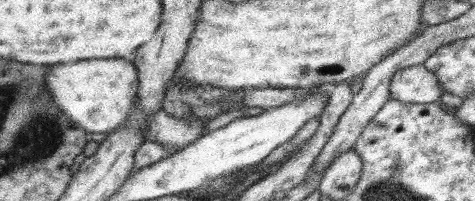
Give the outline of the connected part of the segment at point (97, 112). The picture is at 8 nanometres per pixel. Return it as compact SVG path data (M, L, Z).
M115 58L59 64L59 66L51 66L49 72L45 74L45 88L47 88L47 94L51 94L53 106L57 106L71 120L75 128L83 128L85 132L91 134L103 132L110 135L117 126L121 126L127 120L131 106L135 104L136 83L136 68L132 62L123 59L115 60Z

